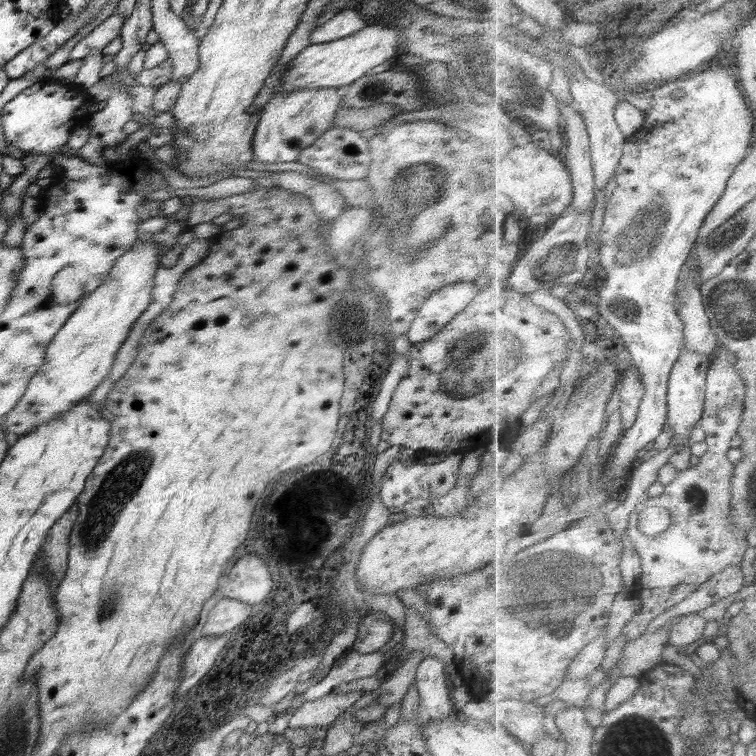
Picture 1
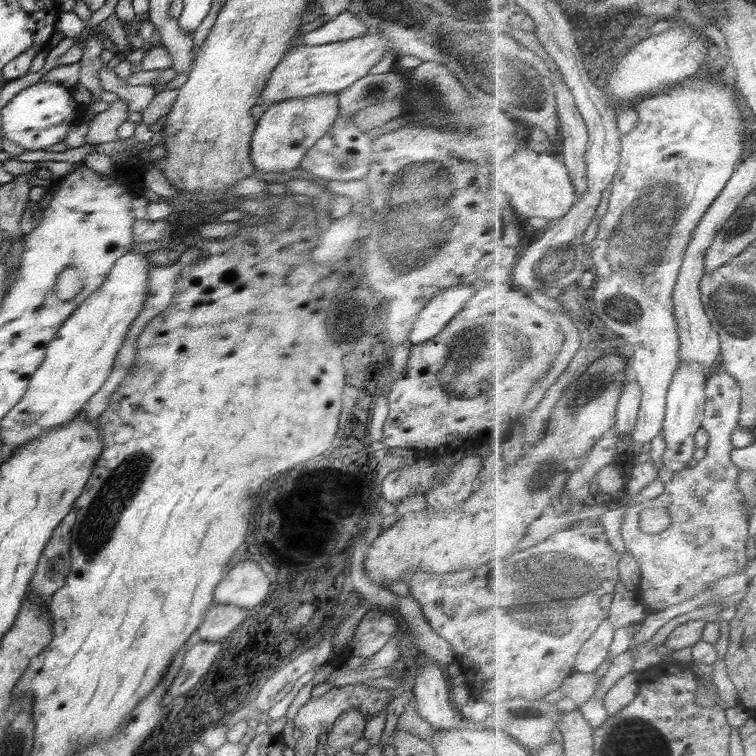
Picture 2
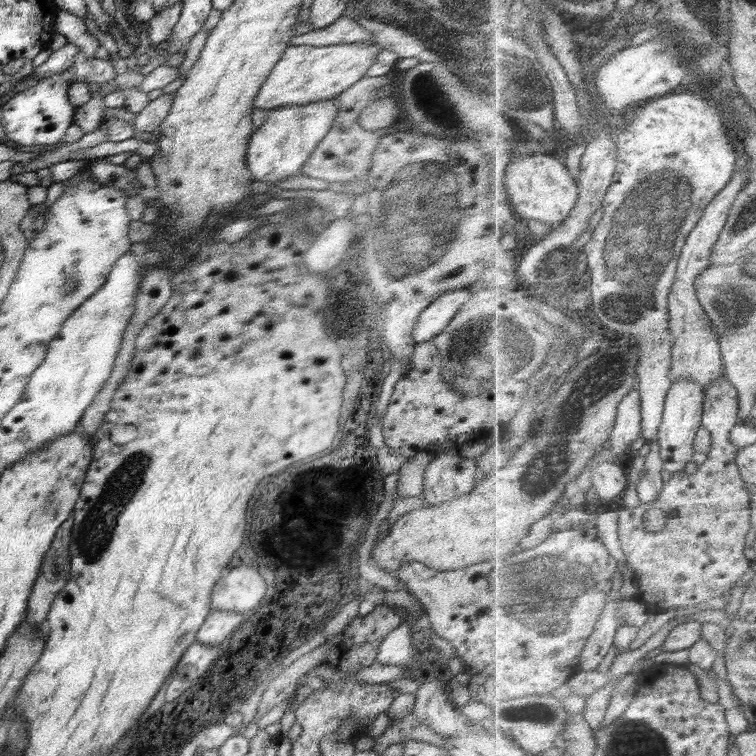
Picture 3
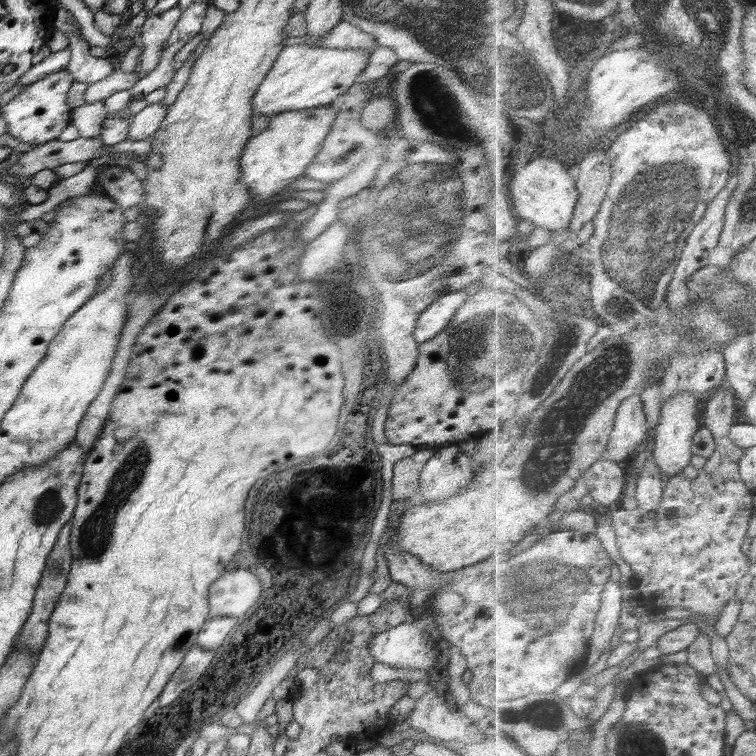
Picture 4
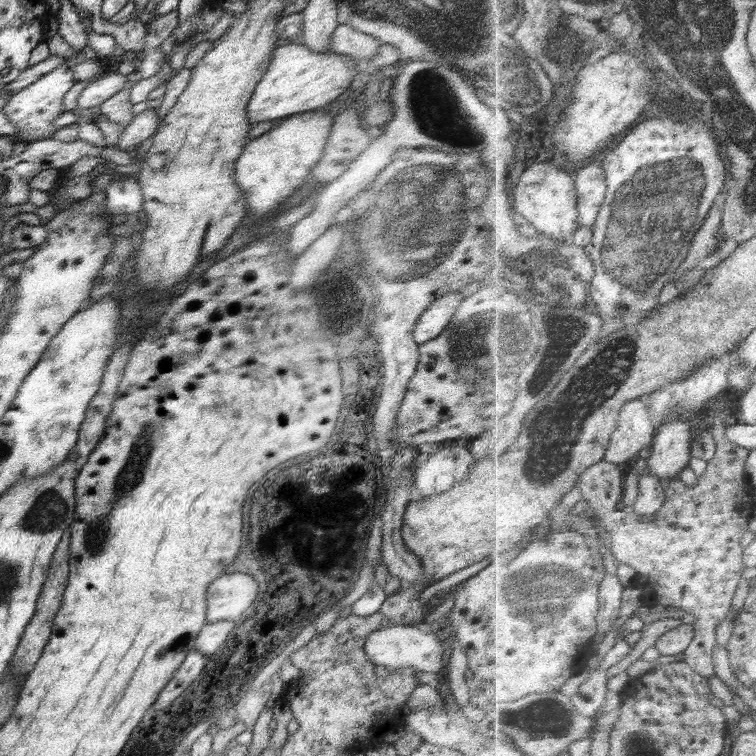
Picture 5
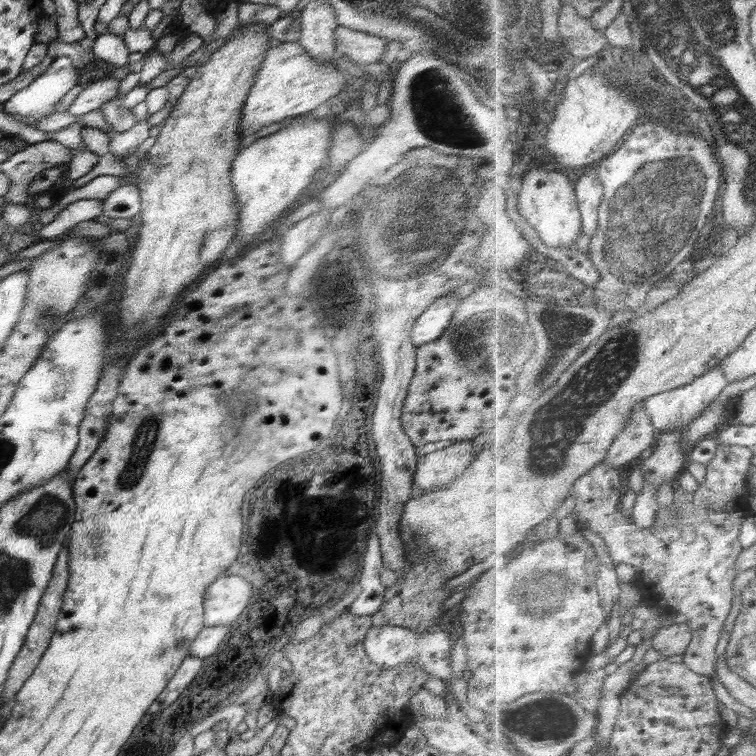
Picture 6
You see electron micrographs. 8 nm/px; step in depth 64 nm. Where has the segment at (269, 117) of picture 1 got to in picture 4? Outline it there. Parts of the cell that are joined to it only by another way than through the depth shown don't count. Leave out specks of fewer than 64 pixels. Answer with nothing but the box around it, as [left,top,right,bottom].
[240,105,337,204]

